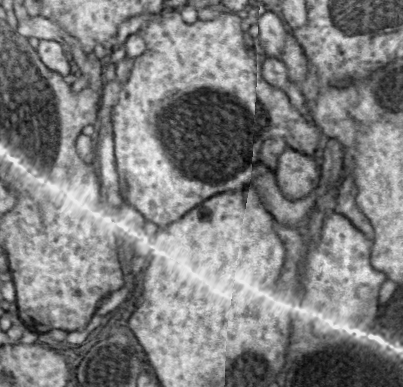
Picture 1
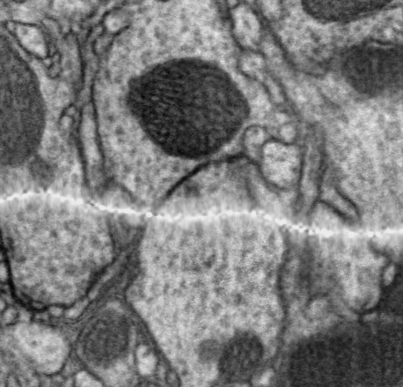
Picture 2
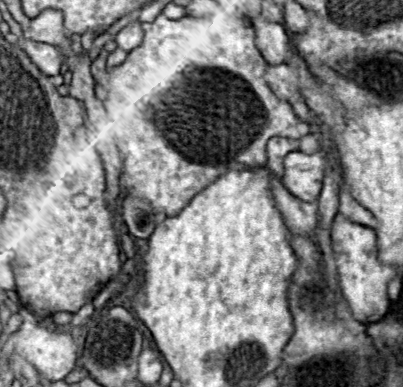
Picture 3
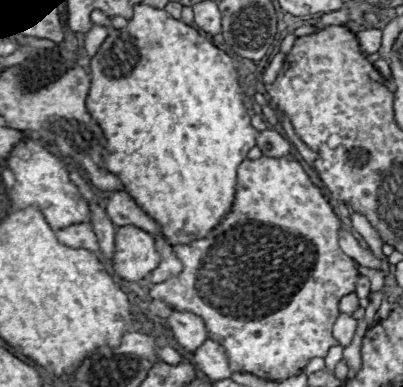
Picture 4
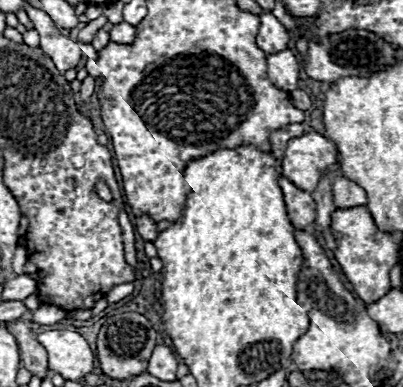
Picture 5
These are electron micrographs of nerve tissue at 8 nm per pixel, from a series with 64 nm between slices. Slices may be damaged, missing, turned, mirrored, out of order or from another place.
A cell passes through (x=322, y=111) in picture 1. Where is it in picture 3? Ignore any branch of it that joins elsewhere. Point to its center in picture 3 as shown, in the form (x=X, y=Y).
(x=322, y=100)

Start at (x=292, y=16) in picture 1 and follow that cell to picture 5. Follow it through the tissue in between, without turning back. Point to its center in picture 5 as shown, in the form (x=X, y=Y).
(x=302, y=5)

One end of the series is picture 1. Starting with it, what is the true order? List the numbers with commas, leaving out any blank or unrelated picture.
1, 2, 3, 4, 5

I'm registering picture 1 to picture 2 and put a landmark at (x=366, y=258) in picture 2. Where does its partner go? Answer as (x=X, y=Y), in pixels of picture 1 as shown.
(x=364, y=274)

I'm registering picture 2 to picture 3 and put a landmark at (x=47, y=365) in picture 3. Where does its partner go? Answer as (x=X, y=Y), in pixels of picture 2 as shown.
(x=42, y=357)

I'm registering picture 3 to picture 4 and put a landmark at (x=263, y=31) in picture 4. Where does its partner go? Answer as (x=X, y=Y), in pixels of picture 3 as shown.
(x=103, y=330)

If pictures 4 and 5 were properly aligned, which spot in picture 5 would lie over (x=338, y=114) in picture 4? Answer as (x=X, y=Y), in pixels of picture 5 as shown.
(x=76, y=229)

